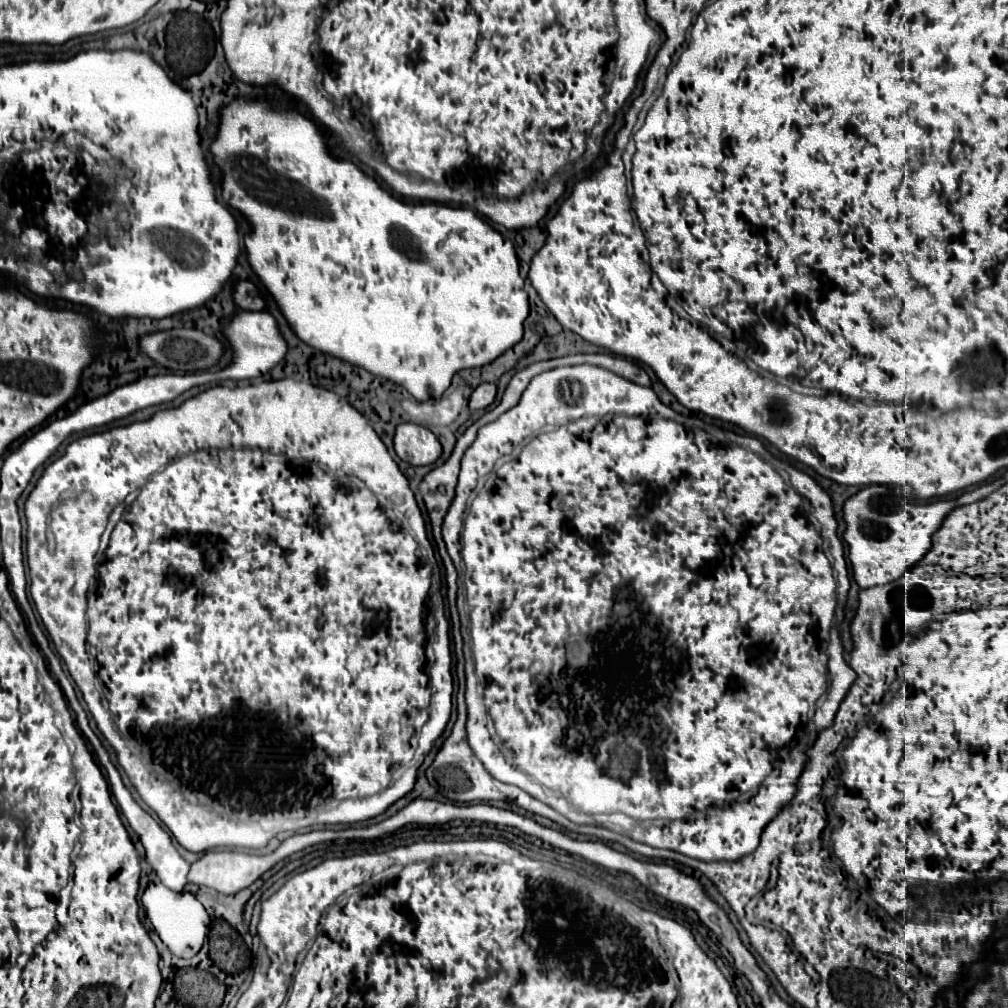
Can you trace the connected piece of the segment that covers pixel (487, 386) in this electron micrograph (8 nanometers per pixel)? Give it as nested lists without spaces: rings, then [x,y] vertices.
[[[482,383],[474,389],[474,393],[470,395],[470,409],[486,409],[488,405],[492,405],[496,399],[496,385],[494,383]]]

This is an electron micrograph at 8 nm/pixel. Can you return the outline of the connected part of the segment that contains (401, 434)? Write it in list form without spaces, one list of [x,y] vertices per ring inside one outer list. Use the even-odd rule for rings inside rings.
[[[400,423],[394,433],[394,451],[410,465],[432,465],[440,457],[442,447],[436,435],[424,425]]]

